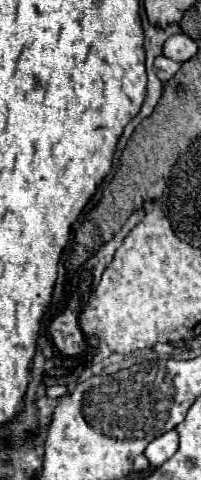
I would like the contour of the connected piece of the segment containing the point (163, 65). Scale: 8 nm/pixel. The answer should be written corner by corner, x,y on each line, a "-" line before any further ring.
156,57
156,61
154,61
154,71
156,71
156,75
158,75
158,79
160,81
168,81
176,71
180,69
180,63
178,61
172,61
172,59
168,59
168,57

